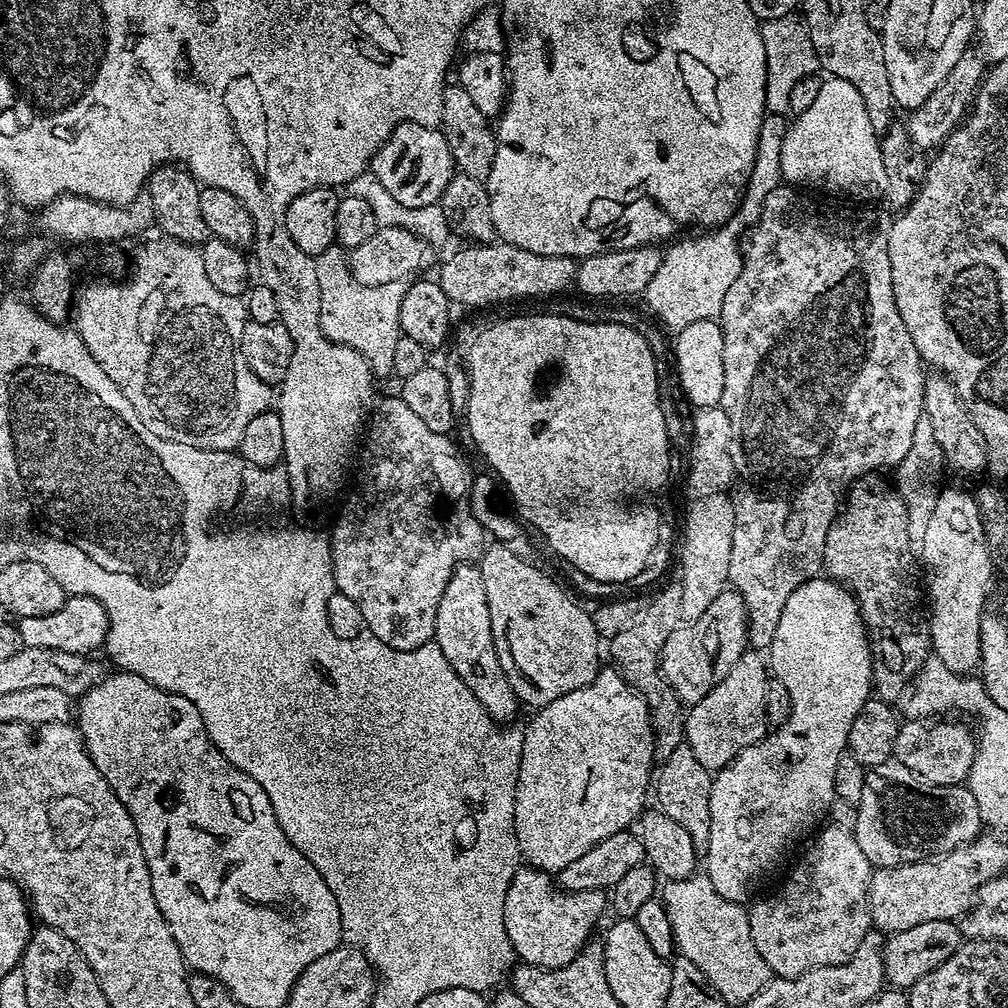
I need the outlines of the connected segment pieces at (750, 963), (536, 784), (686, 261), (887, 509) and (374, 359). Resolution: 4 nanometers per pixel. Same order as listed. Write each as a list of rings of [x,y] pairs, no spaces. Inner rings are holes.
[[[706,874],[667,881],[662,888],[662,899],[679,955],[690,958],[690,962],[694,962],[694,966],[706,974],[714,990],[722,994],[725,1005],[743,1006],[747,1000],[754,998],[754,994],[764,987],[769,971],[750,938],[750,922],[745,905],[722,898]]]
[[[601,667],[600,672],[582,690],[570,690],[570,694],[562,694],[562,698],[554,698],[546,707],[539,709],[536,716],[529,722],[528,728],[523,729],[524,741],[520,751],[520,769],[518,770],[518,782],[516,783],[516,797],[514,798],[514,830],[518,842],[522,846],[522,856],[531,867],[540,869],[541,872],[549,874],[558,874],[570,862],[582,858],[586,850],[598,846],[602,838],[610,838],[610,834],[629,831],[639,821],[641,812],[646,807],[646,801],[650,796],[650,773],[653,771],[654,749],[652,746],[652,723],[648,717],[648,707],[644,702],[644,697],[633,692],[629,686],[616,671],[615,667]]]
[[[780,114],[765,115],[758,134],[758,150],[748,187],[744,189],[744,198],[740,201],[736,213],[715,230],[696,234],[700,236],[693,240],[681,239],[680,246],[670,249],[669,252],[665,251],[658,274],[654,274],[650,282],[646,282],[642,301],[644,300],[645,306],[653,312],[651,315],[669,333],[686,330],[686,326],[694,326],[694,322],[716,320],[719,317],[726,293],[730,286],[734,286],[734,278],[738,278],[744,265],[744,258],[740,254],[740,237],[760,219],[764,199],[782,184],[780,154],[784,136],[788,133],[788,124],[784,119]]]
[[[869,474],[852,481],[847,489],[852,525],[845,530],[844,536],[837,540],[835,537],[830,544],[831,551],[833,548],[838,555],[844,556],[844,564],[834,565],[830,576],[833,581],[847,585],[860,605],[860,617],[868,630],[868,643],[872,650],[872,687],[875,695],[885,702],[896,702],[903,697],[913,676],[930,659],[930,624],[922,607],[922,576],[908,529],[908,507],[899,491],[889,481],[888,484],[880,474]]]
[[[339,247],[327,248],[321,256],[315,257],[315,262],[321,288],[322,330],[329,339],[348,344],[363,354],[377,377],[389,375],[394,362],[392,308],[380,304],[378,296],[360,296],[362,285],[350,274],[348,261]]]

